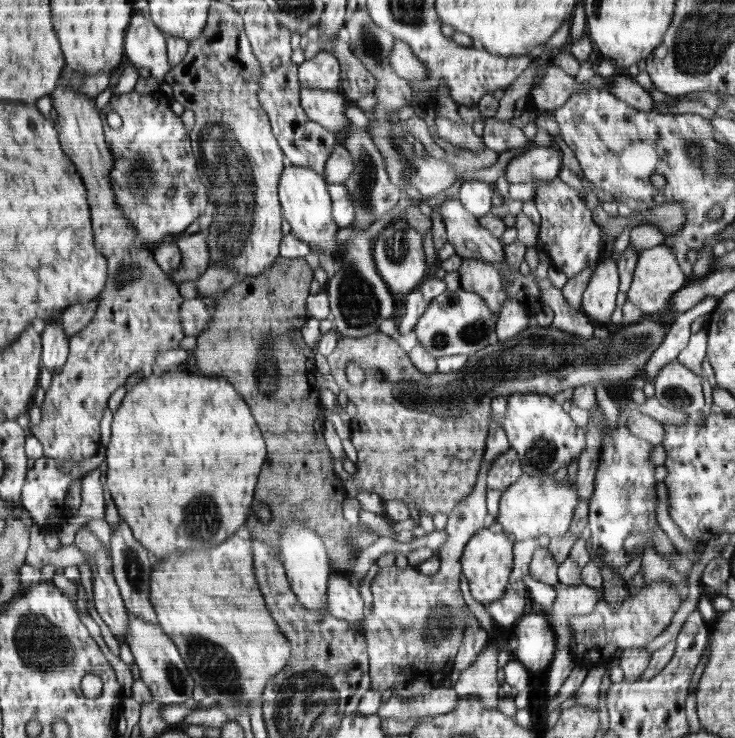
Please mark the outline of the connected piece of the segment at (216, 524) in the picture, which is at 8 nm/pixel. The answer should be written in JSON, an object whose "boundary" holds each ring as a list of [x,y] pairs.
{"boundary":[[[187,369],[170,370],[160,375],[150,372],[140,383],[126,392],[120,406],[116,412],[113,412],[110,442],[104,448],[107,467],[106,486],[117,506],[120,519],[131,528],[134,538],[146,548],[154,560],[167,559],[172,552],[186,552],[188,548],[194,548],[194,544],[200,544],[200,548],[218,546],[234,535],[236,530],[246,522],[246,518],[251,516],[252,504],[255,502],[254,488],[257,487],[262,464],[266,462],[265,438],[262,438],[263,434],[260,434],[256,424],[258,422],[254,422],[246,402],[242,400],[242,394],[234,390],[234,386],[226,378],[195,374]]]}

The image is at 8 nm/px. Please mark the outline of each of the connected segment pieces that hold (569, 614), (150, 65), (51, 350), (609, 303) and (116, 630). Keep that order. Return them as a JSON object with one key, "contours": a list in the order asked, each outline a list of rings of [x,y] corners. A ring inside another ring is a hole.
{"contours":[[[[558,582],[553,588],[556,592],[556,599],[550,609],[551,622],[558,639],[558,648],[562,644],[568,650],[572,635],[570,620],[579,615],[591,614],[602,592],[585,586],[584,583],[579,586],[567,586]]],[[[142,12],[132,15],[132,24],[124,37],[125,60],[139,68],[148,68],[151,75],[163,82],[173,68],[167,56],[167,36]]],[[[50,320],[43,330],[43,364],[51,373],[62,372],[70,356],[70,338],[59,320]]],[[[608,256],[594,269],[590,282],[583,292],[580,311],[598,323],[610,322],[610,316],[616,308],[619,284],[617,262]]],[[[85,525],[76,532],[76,536],[74,536],[74,545],[85,553],[92,568],[92,585],[96,612],[100,615],[100,618],[102,618],[104,623],[106,623],[106,626],[110,629],[114,639],[128,645],[127,629],[129,626],[129,613],[125,608],[125,603],[123,602],[121,593],[119,592],[119,587],[117,586],[115,577],[113,576],[113,565],[109,558],[108,550],[104,544],[100,542],[98,537],[86,528]]]]}

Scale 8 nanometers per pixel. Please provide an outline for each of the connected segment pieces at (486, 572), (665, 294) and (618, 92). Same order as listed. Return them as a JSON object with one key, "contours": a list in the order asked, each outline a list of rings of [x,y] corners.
{"contours":[[[[484,527],[478,530],[464,547],[463,554],[463,572],[468,584],[472,597],[485,606],[502,599],[502,594],[508,584],[508,576],[512,570],[512,542],[510,535],[502,534],[502,530],[488,530]]],[[[662,244],[642,250],[636,261],[632,284],[627,292],[627,300],[635,304],[640,310],[646,314],[658,315],[660,310],[666,308],[668,300],[671,296],[684,288],[688,284],[689,279],[685,276],[684,271],[680,268],[672,248],[663,246]]],[[[614,75],[610,81],[612,86],[608,91],[617,100],[623,101],[639,112],[654,112],[649,93],[632,76]]]]}

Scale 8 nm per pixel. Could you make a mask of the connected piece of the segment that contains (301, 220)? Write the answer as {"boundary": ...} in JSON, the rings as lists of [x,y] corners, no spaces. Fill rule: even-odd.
{"boundary":[[[290,166],[284,168],[280,176],[279,199],[283,201],[284,218],[290,223],[290,233],[311,246],[311,250],[328,252],[335,259],[344,252],[344,244],[338,244],[336,234],[341,229],[332,215],[330,184],[324,180],[323,175],[314,169]]]}

